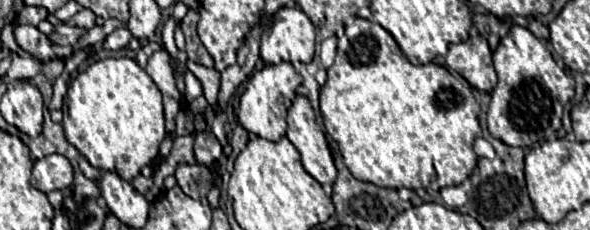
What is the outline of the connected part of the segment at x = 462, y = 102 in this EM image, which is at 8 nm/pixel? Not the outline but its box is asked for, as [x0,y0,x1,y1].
[319,18,481,190]

